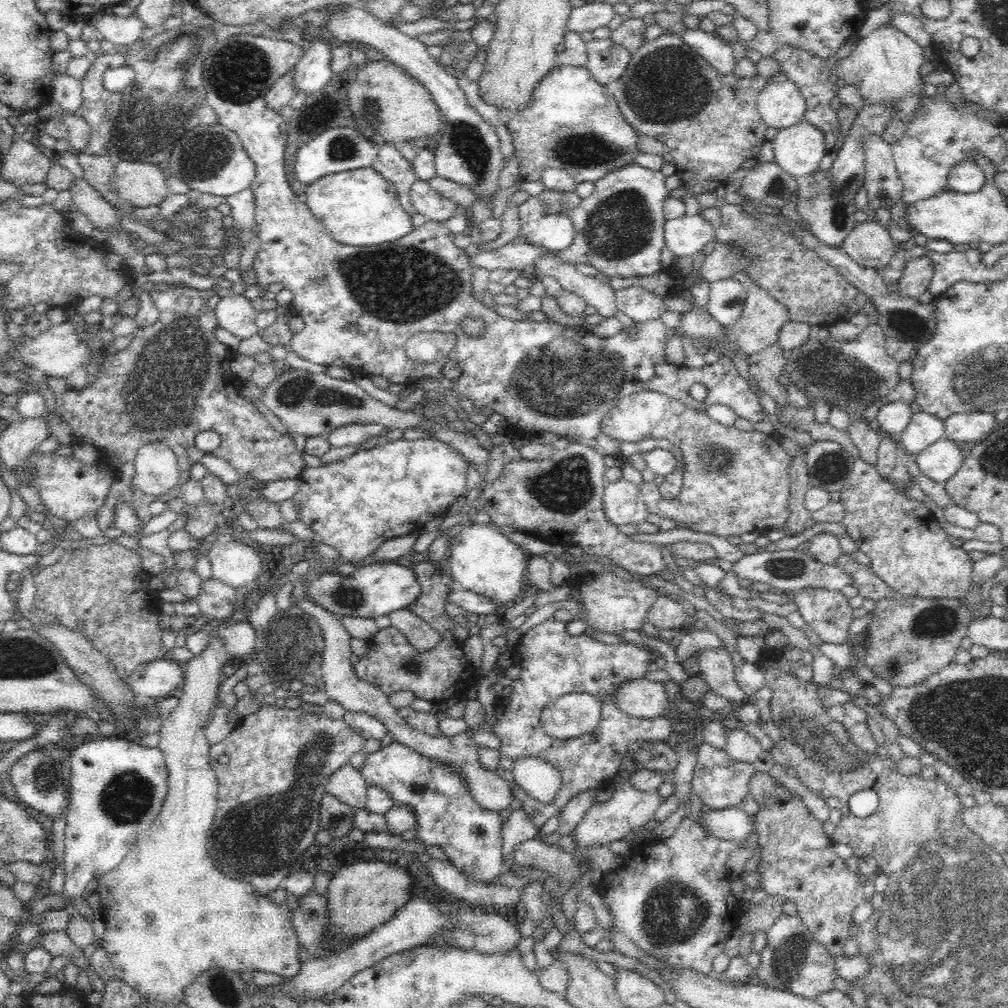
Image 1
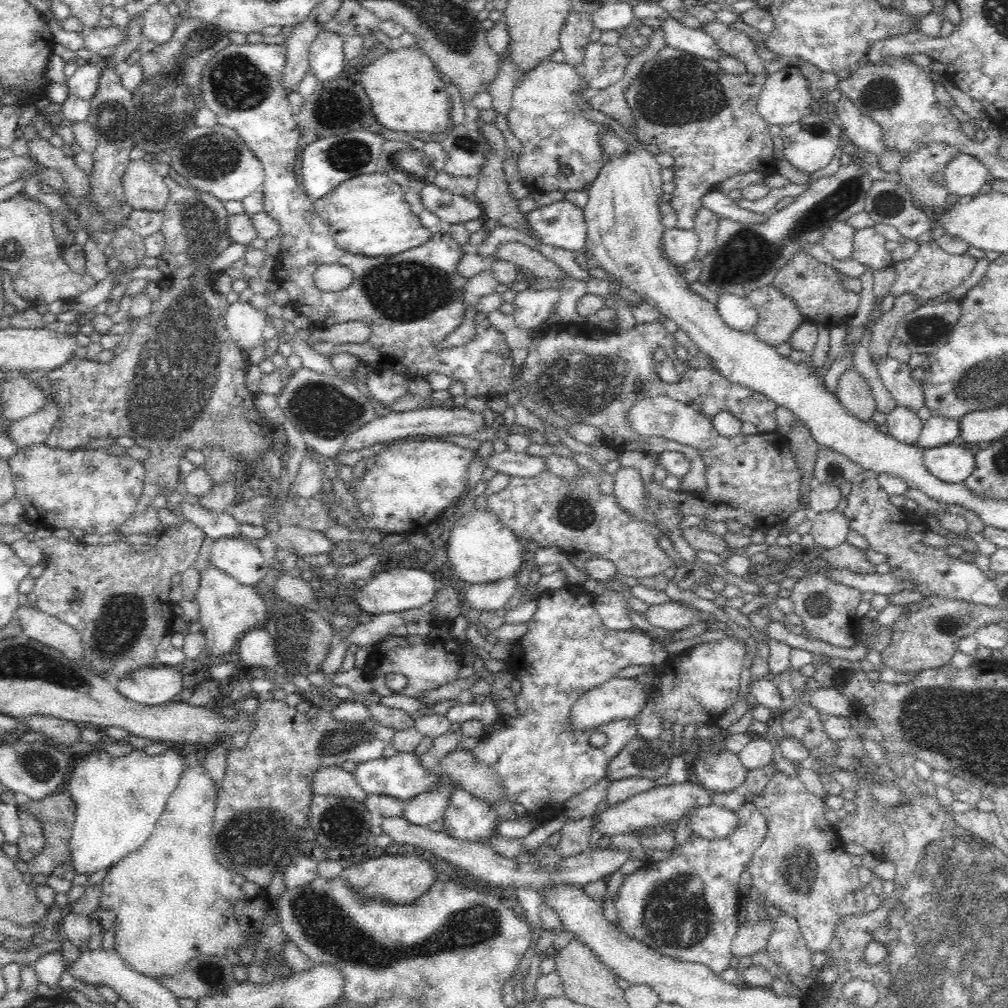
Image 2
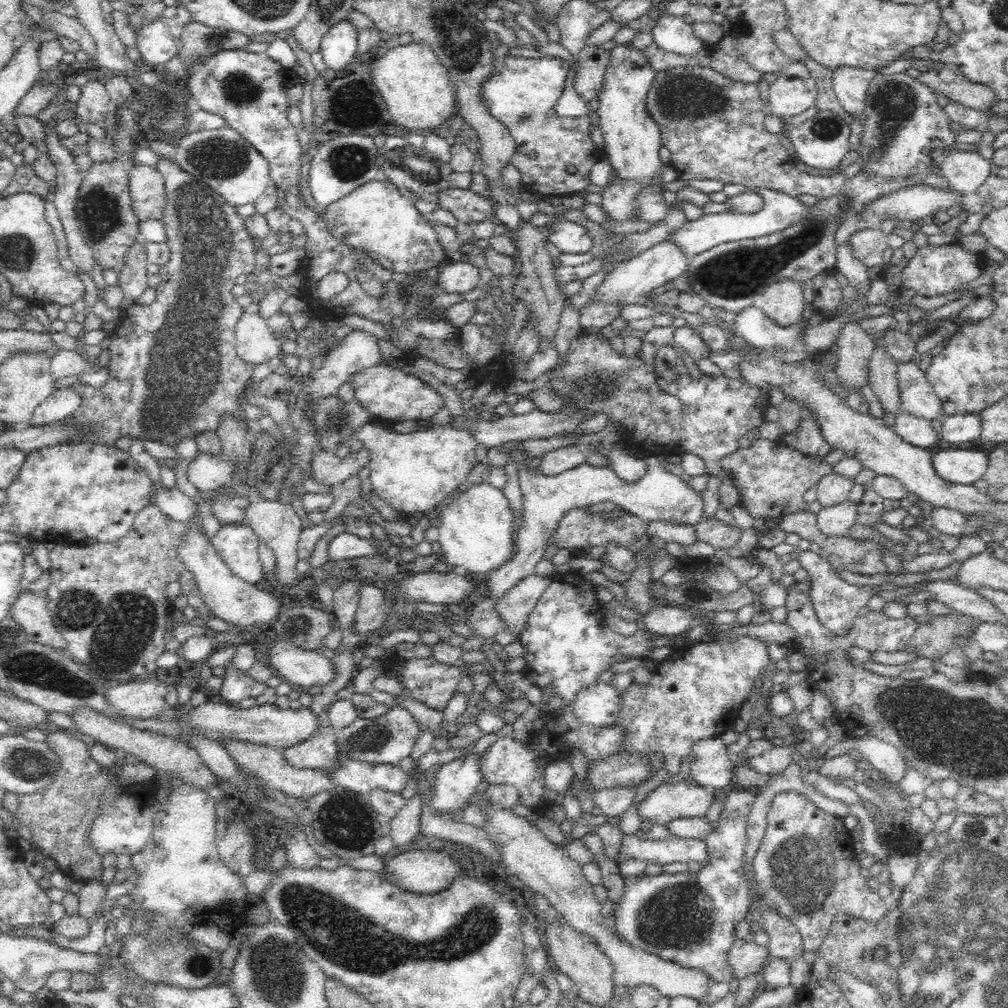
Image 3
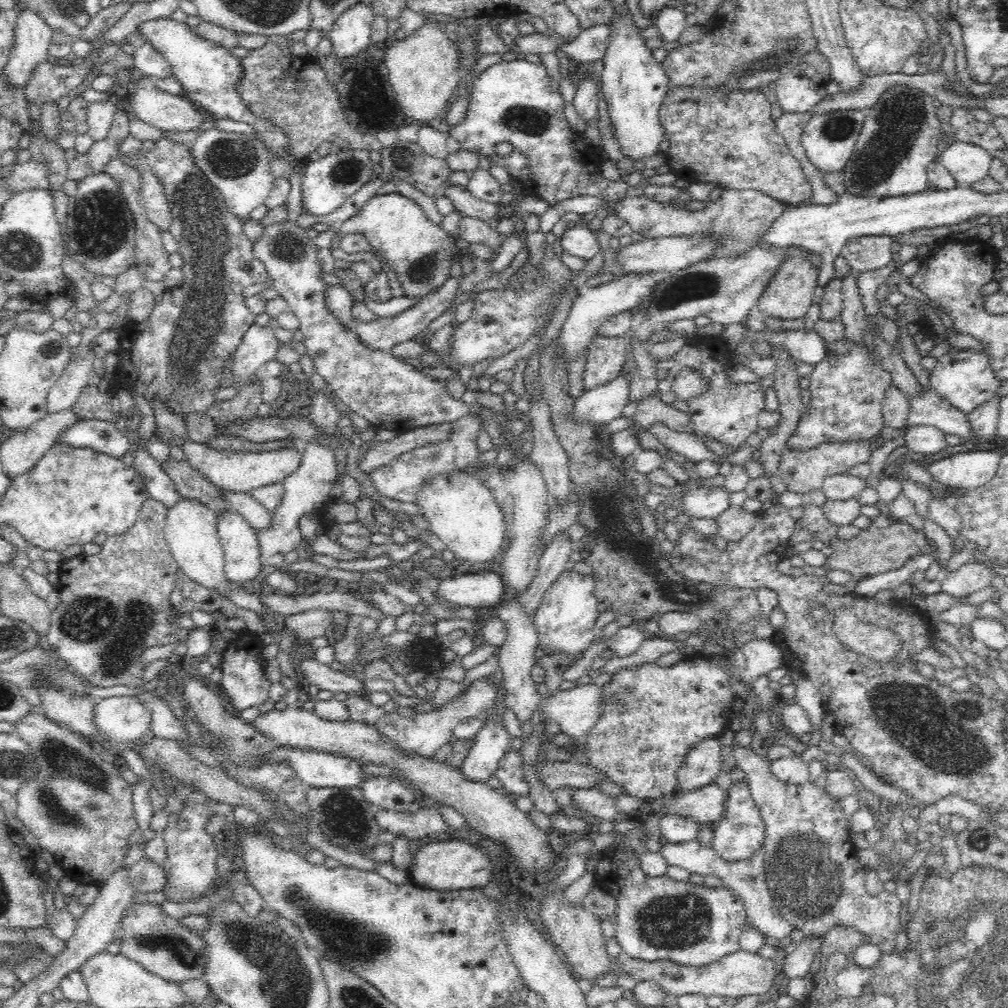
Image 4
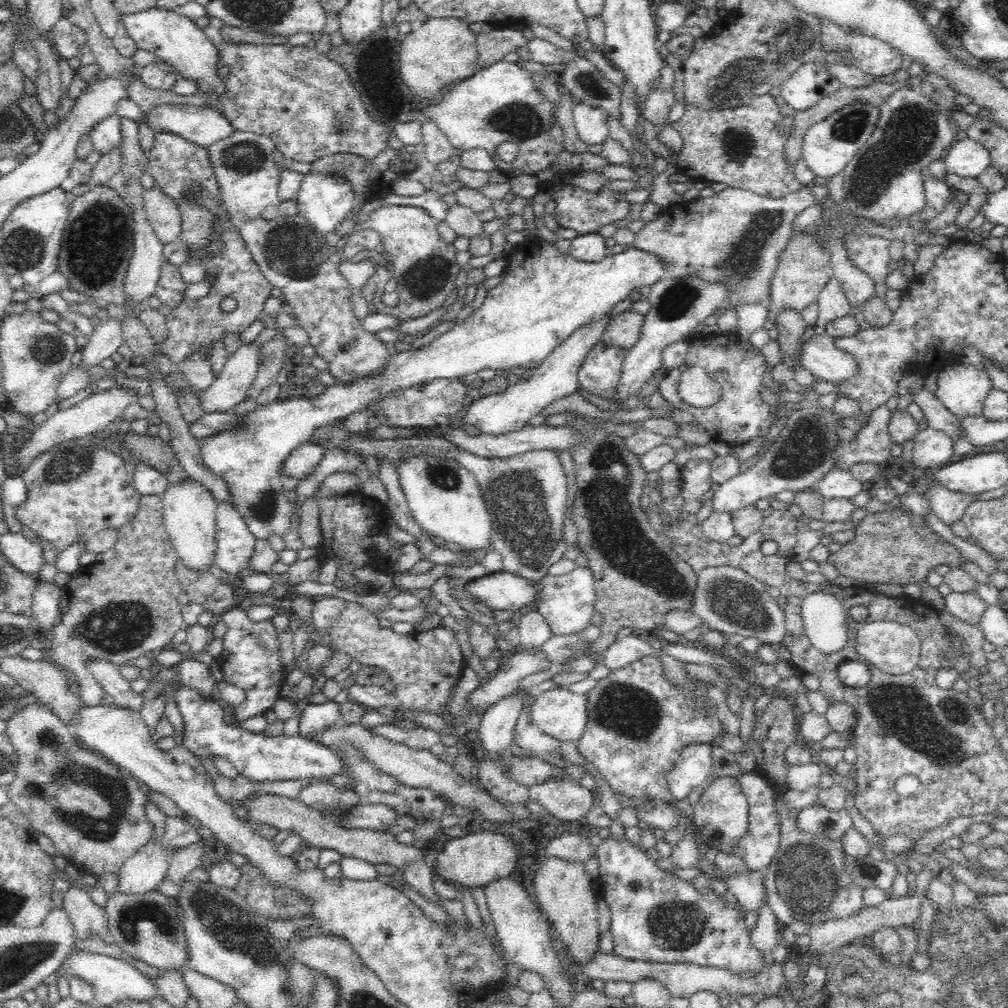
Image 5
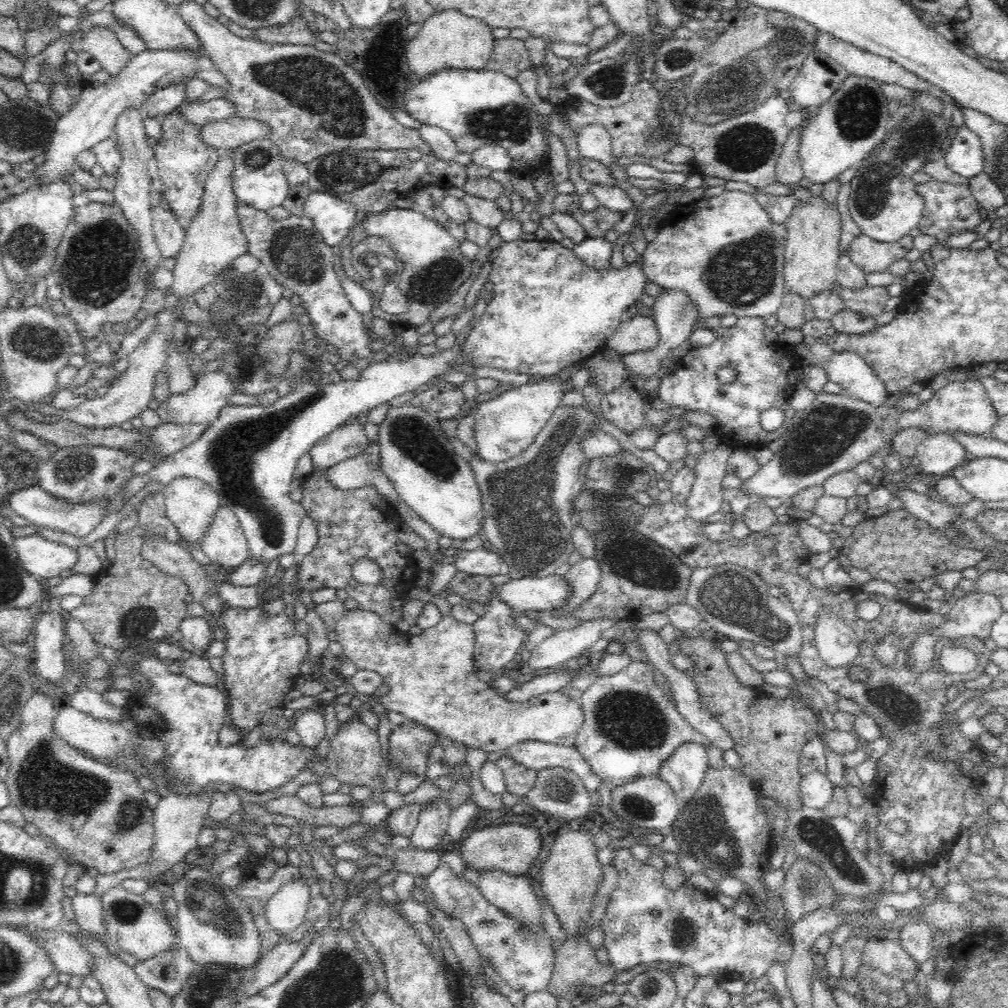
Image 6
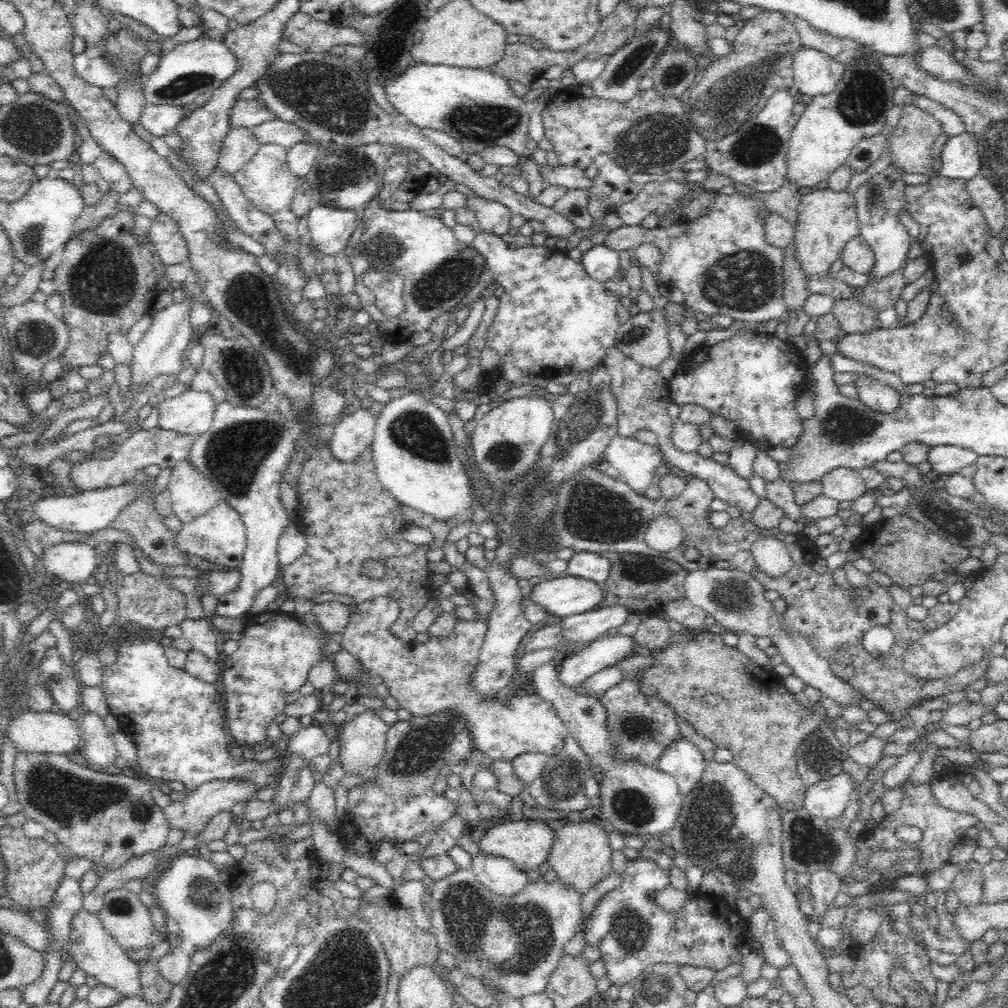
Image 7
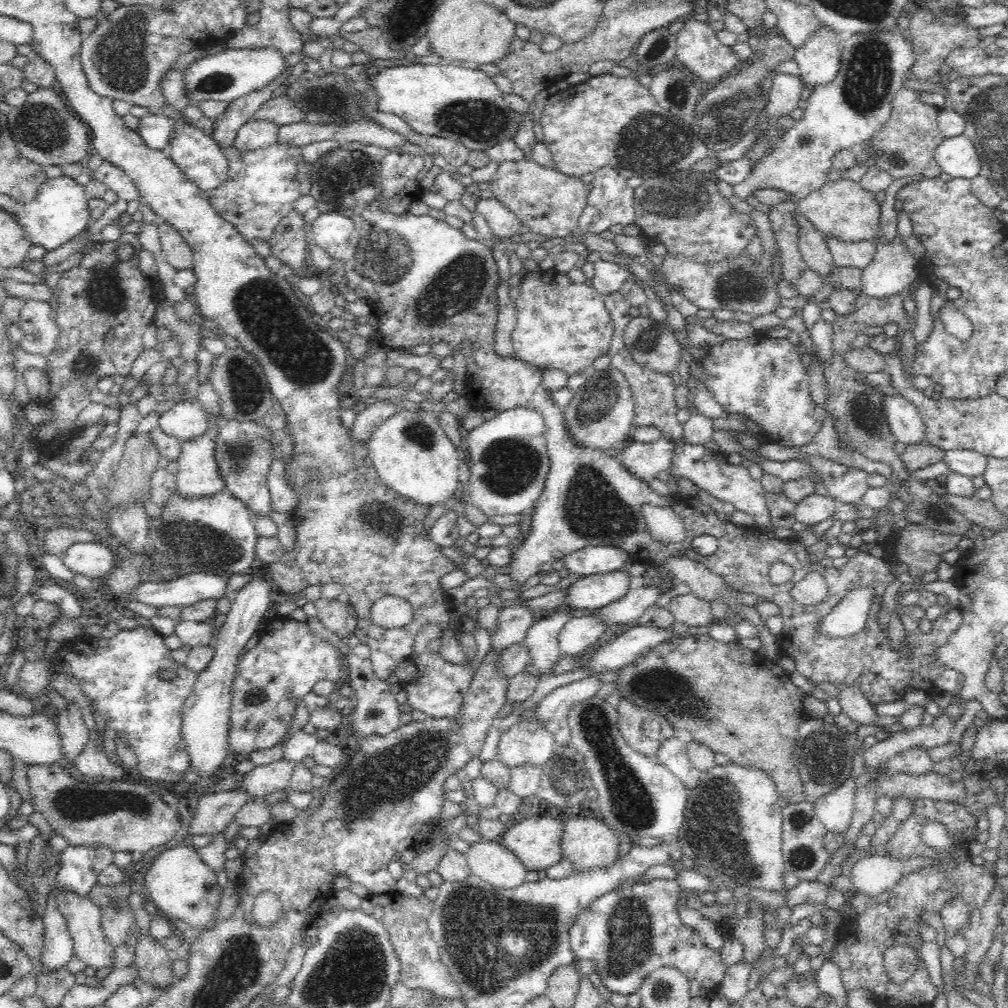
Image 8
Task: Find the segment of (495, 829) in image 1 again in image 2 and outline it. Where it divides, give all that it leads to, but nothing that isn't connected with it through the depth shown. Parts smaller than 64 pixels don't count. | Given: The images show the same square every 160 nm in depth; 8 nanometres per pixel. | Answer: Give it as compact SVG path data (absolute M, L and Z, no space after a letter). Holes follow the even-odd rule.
M398 753L392 758L379 758L368 762L357 763L352 774L358 786L362 787L364 793L369 795L386 795L398 799L413 799L415 796L430 788L438 782L438 775L426 775L424 767L416 754ZM456 789L442 820L441 830L460 840L482 843L484 838L497 834L494 831L496 820L496 814L490 810L488 803L477 799L466 789Z

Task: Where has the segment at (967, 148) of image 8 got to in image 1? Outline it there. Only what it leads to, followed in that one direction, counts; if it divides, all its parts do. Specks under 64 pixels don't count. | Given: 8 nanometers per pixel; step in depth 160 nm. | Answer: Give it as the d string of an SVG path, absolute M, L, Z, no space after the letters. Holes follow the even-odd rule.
M971 159L960 162L950 170L947 188L953 193L970 194L978 192L986 183L986 174Z

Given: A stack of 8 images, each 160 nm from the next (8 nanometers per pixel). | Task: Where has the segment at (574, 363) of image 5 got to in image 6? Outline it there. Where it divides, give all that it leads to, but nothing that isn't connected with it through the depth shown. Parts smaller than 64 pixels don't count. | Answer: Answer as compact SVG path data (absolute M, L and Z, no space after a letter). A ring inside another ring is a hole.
M558 378L532 380L520 388L504 392L487 402L478 404L475 414L476 448L474 454L488 463L503 463L521 455L536 440L540 431L561 404L563 383Z

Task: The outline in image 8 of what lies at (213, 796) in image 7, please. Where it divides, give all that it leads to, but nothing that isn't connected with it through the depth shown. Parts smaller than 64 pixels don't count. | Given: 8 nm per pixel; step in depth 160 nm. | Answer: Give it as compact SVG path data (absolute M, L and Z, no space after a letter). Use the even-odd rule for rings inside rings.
M282 758L267 765L254 767L251 772L245 774L237 790L245 790L248 794L263 799L268 794L289 786L289 780L298 765L300 763Z

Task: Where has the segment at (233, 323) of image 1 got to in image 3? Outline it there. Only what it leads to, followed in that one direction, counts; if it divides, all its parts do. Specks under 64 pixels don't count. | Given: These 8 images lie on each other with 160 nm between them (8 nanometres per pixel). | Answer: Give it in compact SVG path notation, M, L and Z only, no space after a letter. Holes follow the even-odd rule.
M246 309L236 329L236 350L242 361L262 364L277 360L281 343L256 309Z

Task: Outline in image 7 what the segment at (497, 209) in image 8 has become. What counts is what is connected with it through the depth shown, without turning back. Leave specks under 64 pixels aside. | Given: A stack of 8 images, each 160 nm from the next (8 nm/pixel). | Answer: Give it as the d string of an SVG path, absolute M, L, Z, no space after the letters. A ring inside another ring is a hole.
M472 195L467 196L467 207L477 216L481 233L500 237L509 234L513 212L504 204Z

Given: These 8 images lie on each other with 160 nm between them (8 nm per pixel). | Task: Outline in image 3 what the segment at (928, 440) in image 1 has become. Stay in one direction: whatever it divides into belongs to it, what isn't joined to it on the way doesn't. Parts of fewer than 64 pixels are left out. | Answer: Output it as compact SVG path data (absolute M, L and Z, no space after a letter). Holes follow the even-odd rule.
M958 413L944 418L939 438L946 442L962 444L962 442L973 442L980 440L983 422L979 413L962 414Z

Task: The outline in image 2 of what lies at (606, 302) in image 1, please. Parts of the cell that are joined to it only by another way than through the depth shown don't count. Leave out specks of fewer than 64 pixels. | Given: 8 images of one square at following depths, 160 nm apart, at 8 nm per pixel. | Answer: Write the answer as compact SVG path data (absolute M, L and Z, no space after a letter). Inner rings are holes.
M521 240L503 243L498 248L495 257L502 261L511 262L520 269L530 270L536 277L546 276L546 278L554 280L567 276L567 273L560 269L556 263L548 260L536 248Z

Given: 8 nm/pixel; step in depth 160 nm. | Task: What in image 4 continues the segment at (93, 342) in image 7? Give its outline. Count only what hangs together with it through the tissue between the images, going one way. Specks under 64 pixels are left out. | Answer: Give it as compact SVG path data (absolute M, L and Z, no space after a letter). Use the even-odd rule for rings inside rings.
M93 174L78 182L77 193L69 198L67 204L67 222L64 225L64 232L67 240L64 240L65 255L72 257L80 267L94 276L108 276L108 278L118 278L120 274L126 272L132 264L135 264L135 222L133 214L128 208L128 203L124 195L120 192L117 182L109 175Z

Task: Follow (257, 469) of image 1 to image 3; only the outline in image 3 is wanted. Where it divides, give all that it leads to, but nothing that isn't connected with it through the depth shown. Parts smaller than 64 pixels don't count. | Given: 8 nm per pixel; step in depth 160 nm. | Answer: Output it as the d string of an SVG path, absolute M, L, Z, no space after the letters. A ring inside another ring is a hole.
M158 156L157 166L155 167L158 173L164 178L165 181L165 197L167 200L165 206L165 213L162 217L162 222L166 228L166 235L168 236L167 246L170 248L170 260L161 266L159 271L159 276L161 278L161 283L157 286L157 295L154 302L144 305L134 305L127 311L123 312L120 316L120 320L116 323L114 331L110 336L109 345L109 375L108 381L102 388L100 392L102 394L92 394L92 396L84 396L83 393L90 394L90 388L88 385L75 385L76 393L81 395L81 403L78 410L74 412L72 416L65 418L65 422L73 422L74 424L93 424L97 426L97 434L99 434L99 439L96 437L90 437L90 442L102 443L102 444L112 444L114 445L117 440L120 440L122 436L130 436L133 440L140 439L144 440L154 440L154 442L162 442L162 444L167 444L172 446L174 442L186 438L186 436L196 436L200 432L206 432L206 430L216 430L220 418L224 414L233 414L240 418L243 416L242 408L238 405L238 396L244 397L245 385L251 380L251 374L253 370L253 365L248 364L238 356L236 350L236 329L238 321L241 316L246 312L246 309L242 308L238 303L238 298L234 297L232 294L232 288L235 284L243 282L244 278L247 278L249 274L255 274L258 272L255 265L255 251L253 248L252 238L247 232L246 218L242 218L238 211L230 206L221 197L221 195L214 191L210 186L202 181L198 181L194 175L184 171L182 167L170 158L163 158Z

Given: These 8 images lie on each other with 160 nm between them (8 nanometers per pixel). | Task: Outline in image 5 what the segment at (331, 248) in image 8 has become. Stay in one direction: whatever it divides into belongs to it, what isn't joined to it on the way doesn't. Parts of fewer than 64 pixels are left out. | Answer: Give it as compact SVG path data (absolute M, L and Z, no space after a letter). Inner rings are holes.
M306 174L304 184L295 197L298 214L306 217L312 224L316 233L320 235L336 234L342 222L350 218L355 202L354 191L351 184L337 176L325 176L324 174Z

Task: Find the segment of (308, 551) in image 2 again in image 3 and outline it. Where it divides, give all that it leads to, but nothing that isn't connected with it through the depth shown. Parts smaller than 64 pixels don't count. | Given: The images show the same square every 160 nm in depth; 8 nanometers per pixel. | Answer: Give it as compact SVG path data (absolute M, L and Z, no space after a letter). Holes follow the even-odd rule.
M343 529L337 531L337 536L329 542L328 547L328 558L334 561L366 558L384 553L386 548L375 544L373 540L360 538Z

